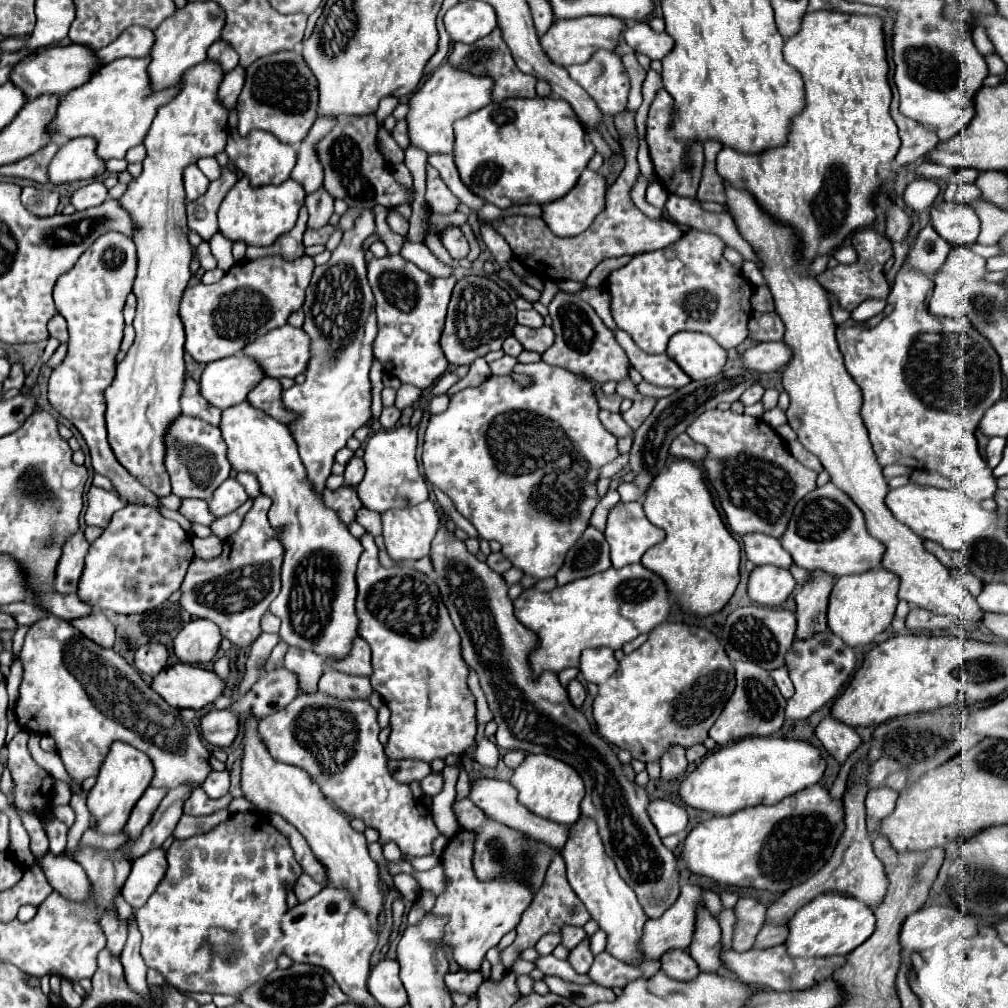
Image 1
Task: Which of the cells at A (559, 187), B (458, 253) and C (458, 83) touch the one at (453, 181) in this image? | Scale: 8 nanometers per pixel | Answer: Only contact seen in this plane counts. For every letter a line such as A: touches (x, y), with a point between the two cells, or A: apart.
A: touches (464, 183)
B: apart
C: touches (440, 152)

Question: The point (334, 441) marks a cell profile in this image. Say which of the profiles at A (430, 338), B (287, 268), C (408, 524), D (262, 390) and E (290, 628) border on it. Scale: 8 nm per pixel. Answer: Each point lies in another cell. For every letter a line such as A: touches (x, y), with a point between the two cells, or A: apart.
A: touches (374, 304)
B: touches (307, 287)
C: apart
D: touches (289, 408)
E: touches (302, 461)

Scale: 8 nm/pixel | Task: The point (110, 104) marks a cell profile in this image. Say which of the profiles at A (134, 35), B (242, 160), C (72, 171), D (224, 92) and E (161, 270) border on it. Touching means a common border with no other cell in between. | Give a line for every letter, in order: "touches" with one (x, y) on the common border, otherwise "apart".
A: touches (125, 57)
B: apart
C: touches (96, 144)
D: apart
E: touches (160, 107)

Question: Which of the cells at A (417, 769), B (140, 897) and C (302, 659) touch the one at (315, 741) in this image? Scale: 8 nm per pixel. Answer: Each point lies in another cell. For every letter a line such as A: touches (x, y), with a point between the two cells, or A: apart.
A: touches (393, 777)
B: apart
C: touches (308, 694)

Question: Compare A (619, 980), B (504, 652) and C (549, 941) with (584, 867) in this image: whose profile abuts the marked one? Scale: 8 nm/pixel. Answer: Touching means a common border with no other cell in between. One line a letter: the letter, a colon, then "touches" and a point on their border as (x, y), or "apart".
A: touches (616, 958)
B: touches (615, 864)
C: apart

